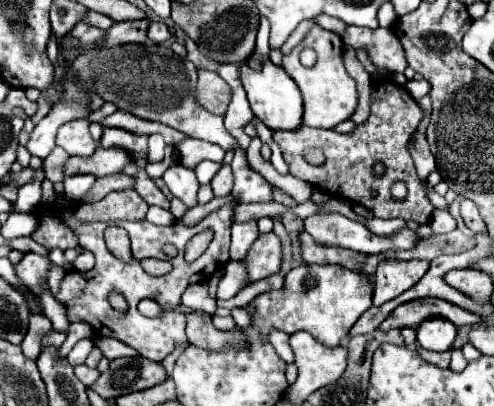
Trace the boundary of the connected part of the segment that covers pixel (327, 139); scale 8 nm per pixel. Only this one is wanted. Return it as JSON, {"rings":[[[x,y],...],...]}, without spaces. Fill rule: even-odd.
{"rings":[[[375,79],[371,89],[371,115],[365,123],[357,125],[351,133],[335,133],[331,129],[327,131],[327,129],[313,129],[313,127],[301,125],[299,129],[293,129],[293,131],[277,129],[273,133],[273,139],[283,149],[283,159],[289,165],[289,173],[311,183],[323,193],[345,199],[353,205],[365,205],[375,213],[375,217],[381,217],[381,219],[399,217],[403,221],[429,223],[433,205],[427,197],[427,189],[423,181],[415,171],[411,155],[407,153],[407,143],[411,135],[417,131],[423,117],[425,117],[423,109],[417,105],[417,101],[409,95],[405,87],[397,85],[393,79]],[[307,147],[323,149],[327,157],[325,165],[321,167],[309,165],[303,159],[303,149]],[[375,163],[383,163],[385,167],[383,175],[373,175]],[[395,181],[407,183],[409,193],[403,203],[397,203],[389,193]],[[371,191],[377,191],[377,197],[373,197]]]}

